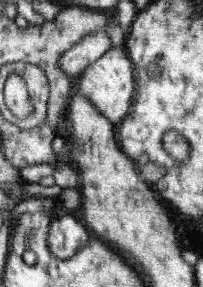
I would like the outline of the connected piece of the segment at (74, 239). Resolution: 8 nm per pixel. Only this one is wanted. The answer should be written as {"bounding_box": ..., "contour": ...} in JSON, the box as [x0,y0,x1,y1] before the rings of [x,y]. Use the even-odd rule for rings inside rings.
{"bounding_box":[48,215,89,259],"contour":[[[65,215],[50,222],[48,249],[60,259],[72,257],[89,241],[88,231],[72,215]]]}

